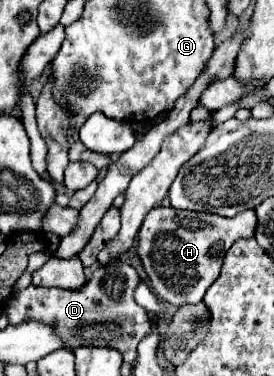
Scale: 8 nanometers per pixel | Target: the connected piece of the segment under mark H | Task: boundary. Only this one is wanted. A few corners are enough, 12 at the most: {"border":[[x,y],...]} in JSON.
{"border":[[154,207],[136,255],[156,295],[200,303],[222,257],[238,217]]}

